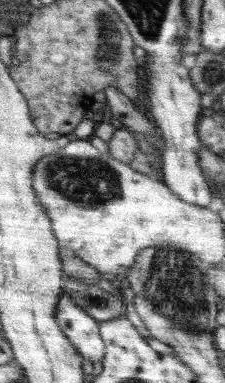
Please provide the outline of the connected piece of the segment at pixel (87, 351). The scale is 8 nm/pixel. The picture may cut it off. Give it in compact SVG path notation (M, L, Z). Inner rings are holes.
M64 292L58 300L57 308L55 318L79 354L93 364L102 362L105 357L105 344L101 338L100 324L81 310L80 306L76 306Z

